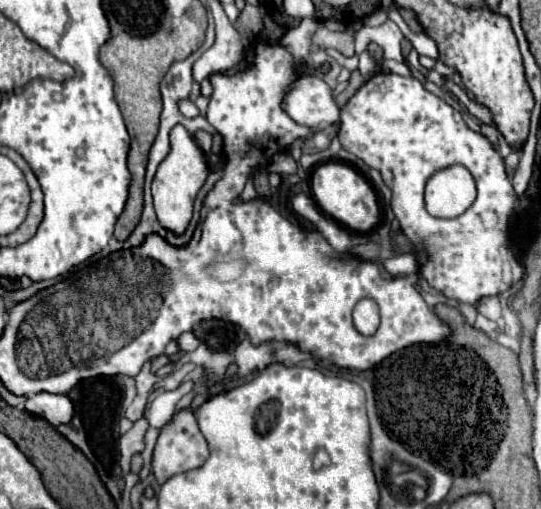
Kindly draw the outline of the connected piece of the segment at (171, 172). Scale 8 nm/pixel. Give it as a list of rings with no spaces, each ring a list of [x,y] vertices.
[[[175,125],[171,129],[171,151],[159,163],[153,185],[151,185],[155,211],[165,229],[175,231],[177,235],[181,235],[185,231],[185,227],[189,225],[191,215],[193,215],[193,201],[195,201],[207,173],[209,173],[209,167],[207,167],[205,155],[193,141],[191,133],[187,133],[187,129],[183,125]]]

